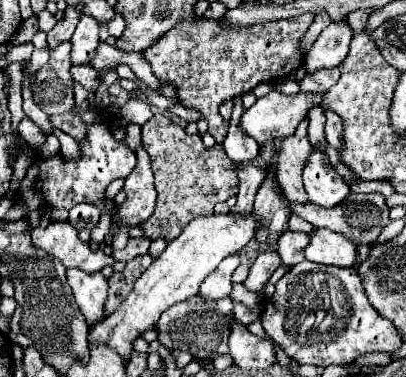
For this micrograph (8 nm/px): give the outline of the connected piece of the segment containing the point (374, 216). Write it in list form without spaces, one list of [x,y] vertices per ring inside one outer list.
[[[350,193],[350,197],[338,205],[338,209],[322,209],[314,203],[306,203],[306,205],[290,205],[292,213],[304,217],[308,223],[312,223],[314,227],[326,227],[330,231],[342,233],[346,237],[350,237],[350,241],[354,241],[354,245],[360,243],[374,243],[376,237],[380,235],[380,231],[386,227],[386,223],[390,221],[388,217],[388,207],[384,203],[384,197],[380,193]]]

